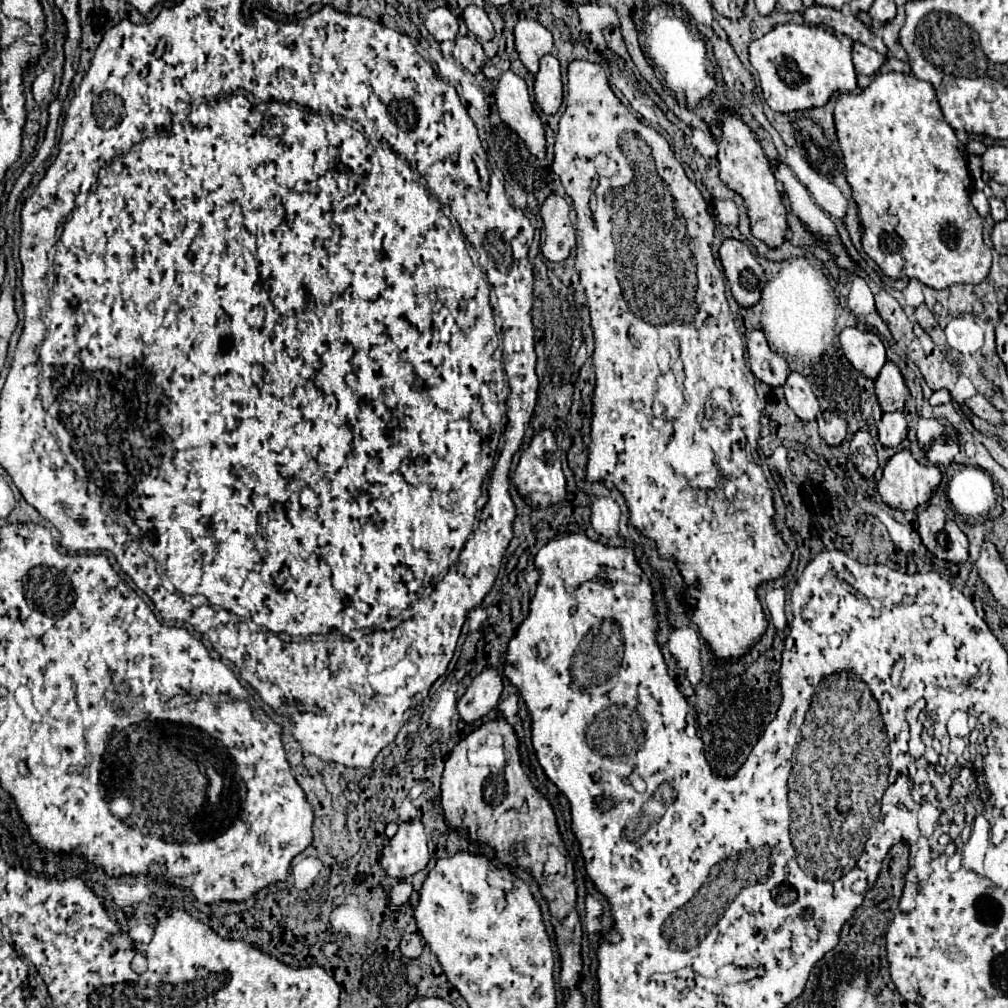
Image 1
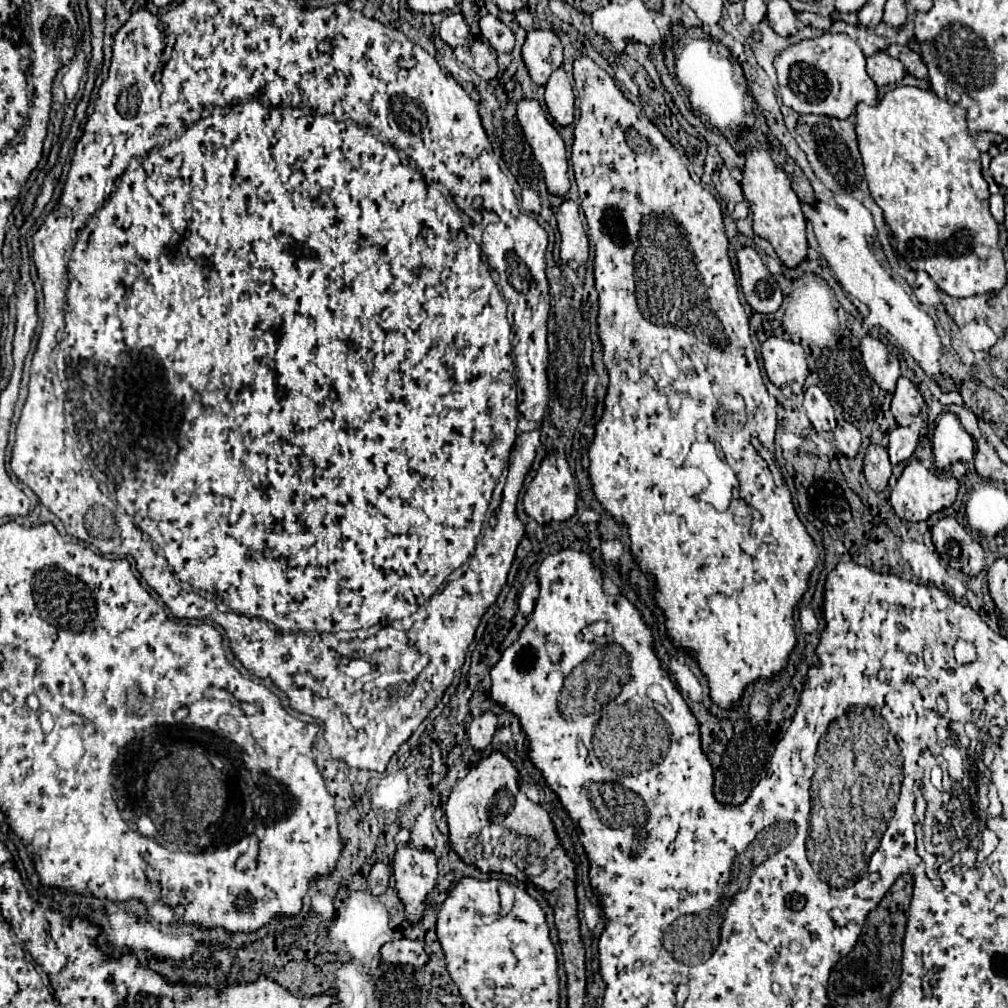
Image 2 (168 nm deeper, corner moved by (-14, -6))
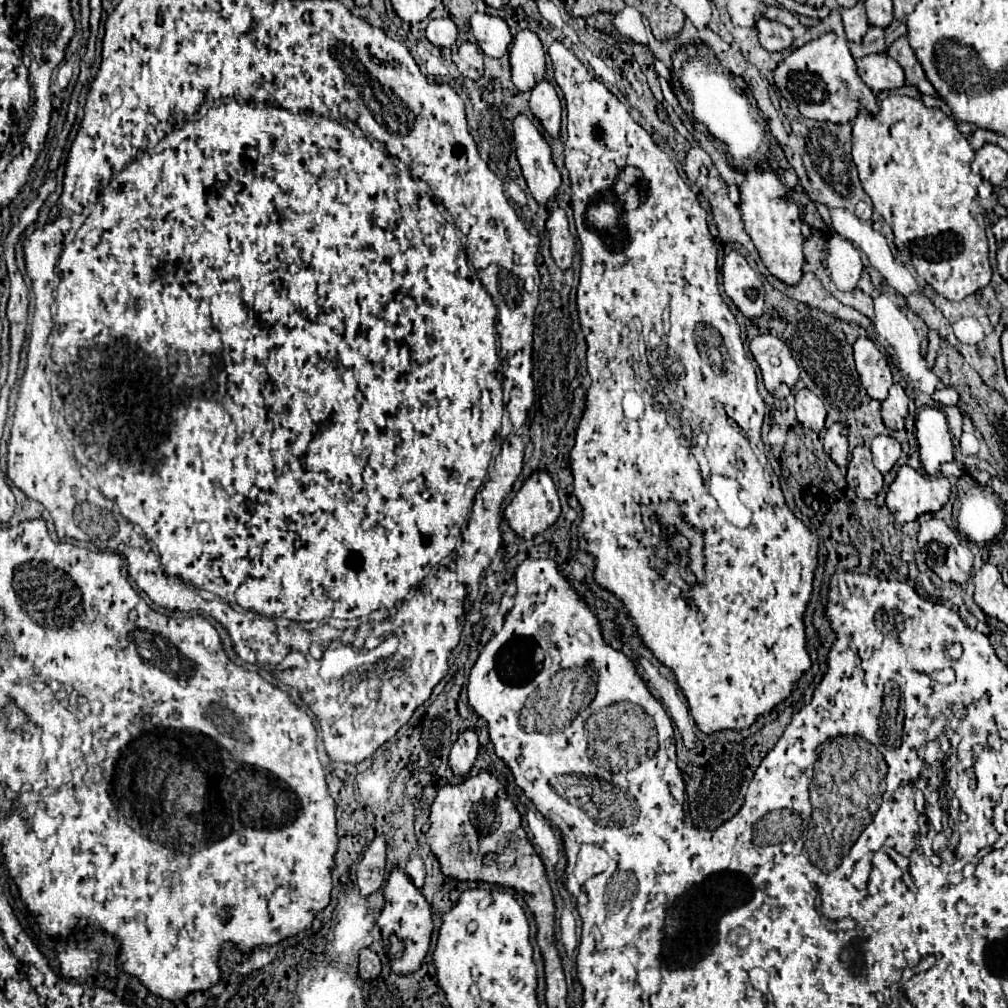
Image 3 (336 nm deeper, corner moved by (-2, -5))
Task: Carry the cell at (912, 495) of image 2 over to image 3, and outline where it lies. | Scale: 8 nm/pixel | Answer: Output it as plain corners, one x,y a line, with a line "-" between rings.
903,465
887,491
887,507
899,523
915,521
923,513
939,511
951,493
951,483
943,475
923,475

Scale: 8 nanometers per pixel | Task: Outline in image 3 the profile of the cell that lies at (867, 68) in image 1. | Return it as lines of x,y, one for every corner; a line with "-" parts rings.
887,53
865,55
863,59
857,61
857,71
859,71
859,77
863,79
863,83
873,93
891,91
891,89
899,89
905,85
901,65

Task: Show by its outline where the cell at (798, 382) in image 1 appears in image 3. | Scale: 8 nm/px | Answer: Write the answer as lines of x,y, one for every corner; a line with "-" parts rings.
801,389
795,397
795,409
797,409
797,419
801,421
803,427
811,431
821,431
825,425
825,407
823,401
811,393
809,389

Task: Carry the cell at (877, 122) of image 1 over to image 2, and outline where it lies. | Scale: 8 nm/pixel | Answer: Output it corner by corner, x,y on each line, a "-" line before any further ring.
897,86
893,90
889,90
883,100
879,100
875,106
867,106
867,104
857,104
855,110
857,116
857,140
859,140
859,152
863,158
863,168
865,168
865,180
869,184
869,192
873,196
873,200
877,202
877,206
883,210
885,222
891,228
891,234
897,242
897,254
907,262
907,266
911,270
923,270
927,272
935,284
949,296
953,298
967,298
967,296
975,296
975,294
983,294
983,292
997,292
1005,286
1005,258
1003,252
997,244
997,222
989,212
989,190
987,190
987,182
981,176
981,162
979,162
979,150
975,148
973,138
967,132
965,126
965,116
967,112
957,106
957,104
949,104
947,100
941,100
931,88
921,90
917,86

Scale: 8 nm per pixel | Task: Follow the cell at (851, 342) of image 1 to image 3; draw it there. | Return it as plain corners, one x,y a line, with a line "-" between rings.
861,337
853,345
853,355
861,385
865,387
867,395
877,401
885,401
887,391
893,385
893,375
883,353
875,347
871,339

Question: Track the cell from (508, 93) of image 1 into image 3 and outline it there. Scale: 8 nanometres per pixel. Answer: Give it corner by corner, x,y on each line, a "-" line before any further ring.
517,115
513,121
513,139
517,147
517,161
531,195
539,205
549,203
561,185
561,173
553,165
545,137
525,115

